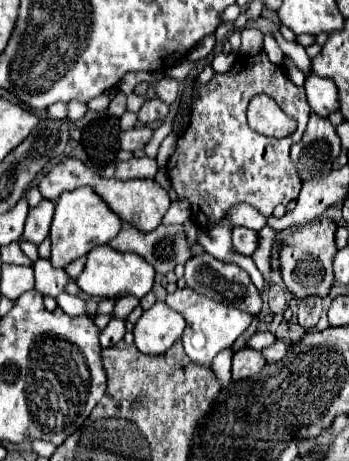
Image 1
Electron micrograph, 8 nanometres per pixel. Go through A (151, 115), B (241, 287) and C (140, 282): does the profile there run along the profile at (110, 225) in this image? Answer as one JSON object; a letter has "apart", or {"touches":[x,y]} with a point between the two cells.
{"A":"apart","B":"apart","C":{"touches":[96,246]}}

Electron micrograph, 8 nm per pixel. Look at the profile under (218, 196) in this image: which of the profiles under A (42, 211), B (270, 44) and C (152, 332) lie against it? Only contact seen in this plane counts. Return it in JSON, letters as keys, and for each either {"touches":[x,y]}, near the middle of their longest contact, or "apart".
{"A":"apart","B":{"touches":[270,58]},"C":"apart"}

